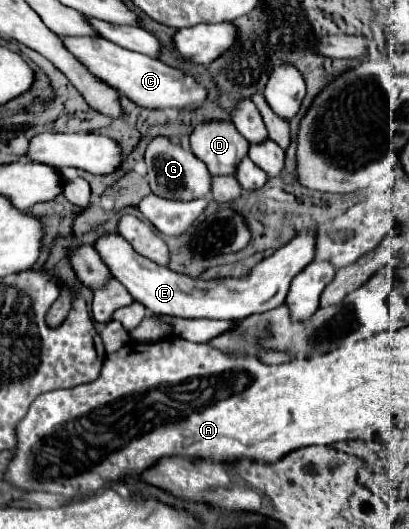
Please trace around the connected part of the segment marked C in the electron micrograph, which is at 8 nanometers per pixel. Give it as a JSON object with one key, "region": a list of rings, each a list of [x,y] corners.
{"region":[[[60,35],[60,41],[94,77],[112,85],[120,95],[132,99],[134,103],[142,107],[150,107],[150,109],[190,107],[194,109],[194,107],[200,107],[206,97],[204,89],[190,75],[184,75],[182,71],[172,69],[154,57],[140,55],[136,51],[118,47],[116,43],[110,43],[102,37],[64,37]]]}

